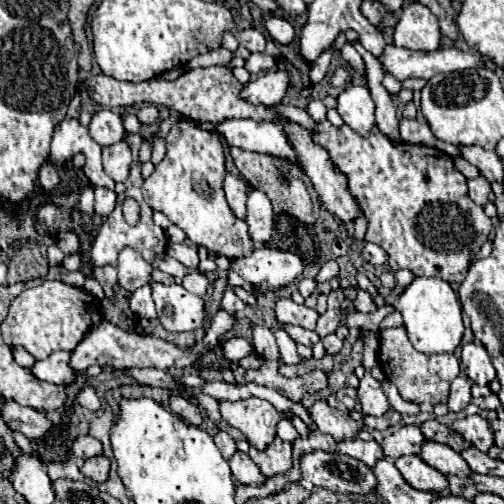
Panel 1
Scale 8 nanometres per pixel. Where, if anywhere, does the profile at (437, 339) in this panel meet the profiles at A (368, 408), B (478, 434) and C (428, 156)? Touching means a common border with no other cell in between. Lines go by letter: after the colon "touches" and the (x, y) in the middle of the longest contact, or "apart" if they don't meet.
A: apart
B: apart
C: touches (434, 276)

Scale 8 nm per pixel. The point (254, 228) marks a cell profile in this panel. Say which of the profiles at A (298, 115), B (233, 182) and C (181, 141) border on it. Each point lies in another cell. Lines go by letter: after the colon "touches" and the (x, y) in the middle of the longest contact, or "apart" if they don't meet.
A: apart
B: touches (246, 206)
C: touches (249, 233)

